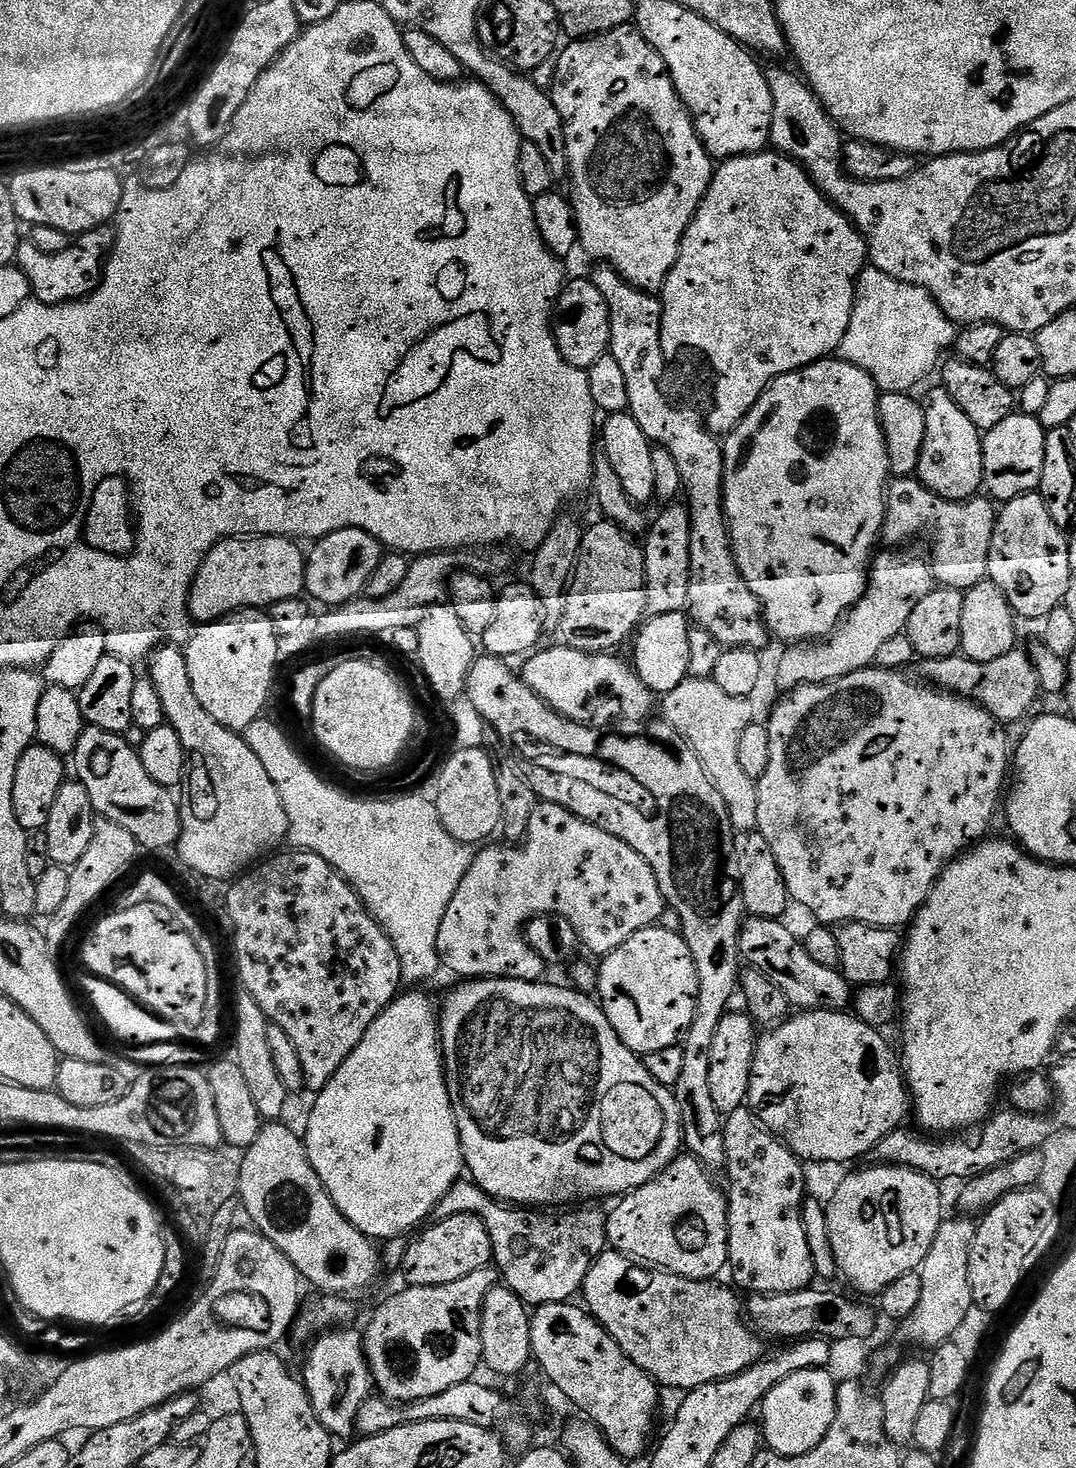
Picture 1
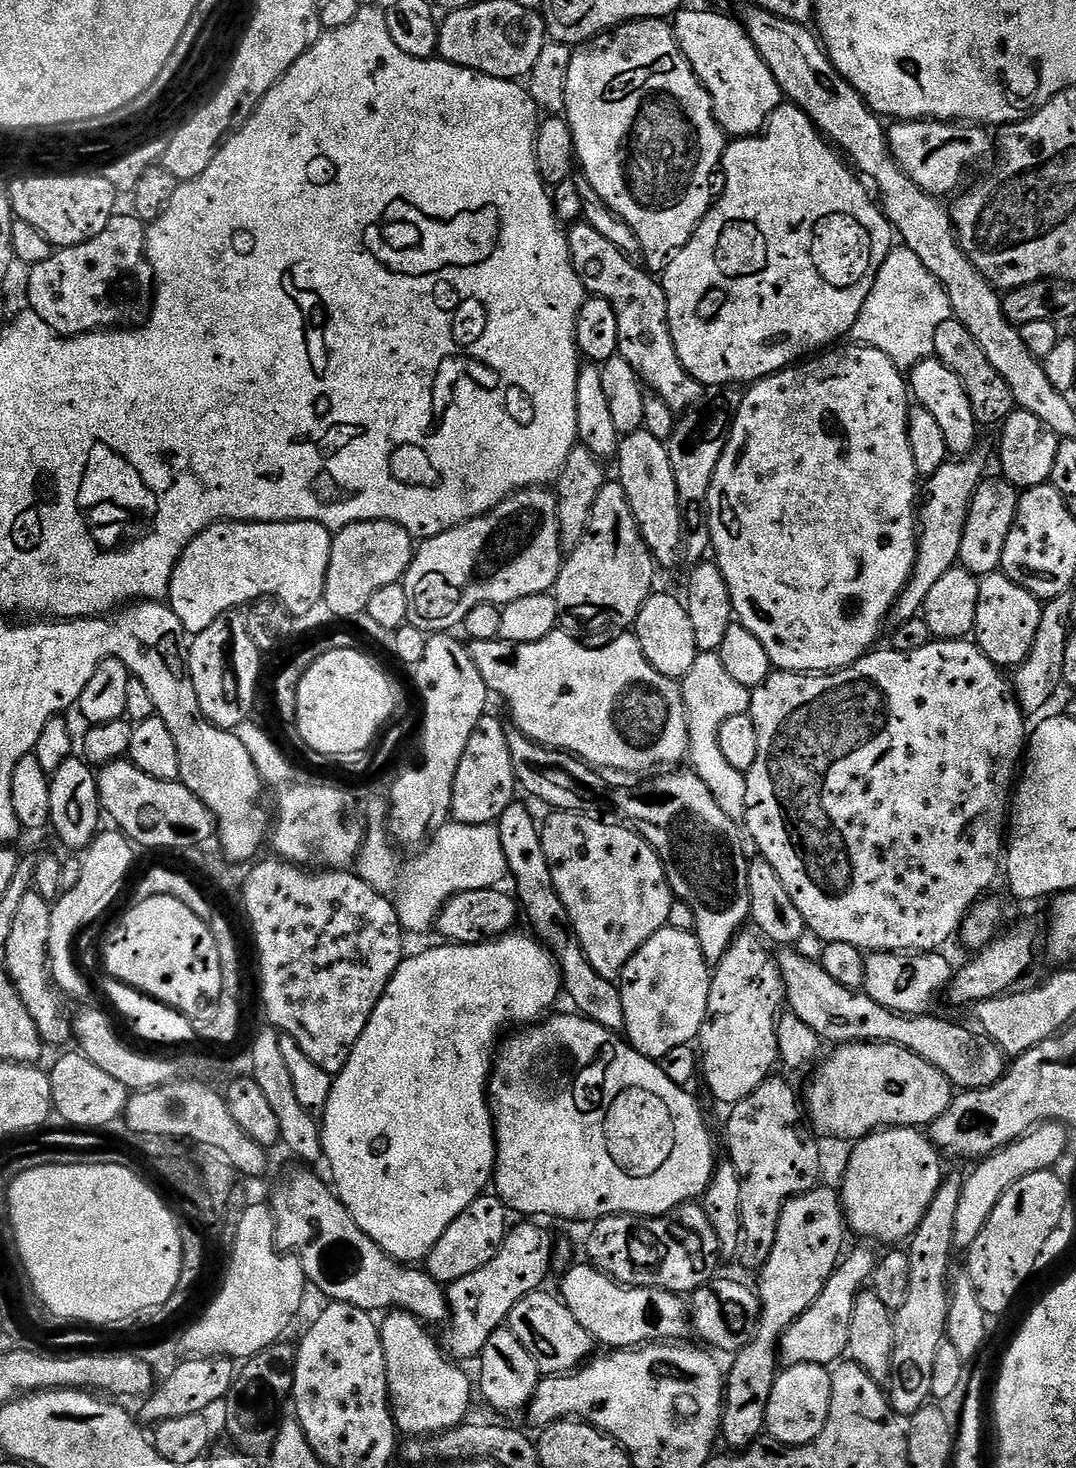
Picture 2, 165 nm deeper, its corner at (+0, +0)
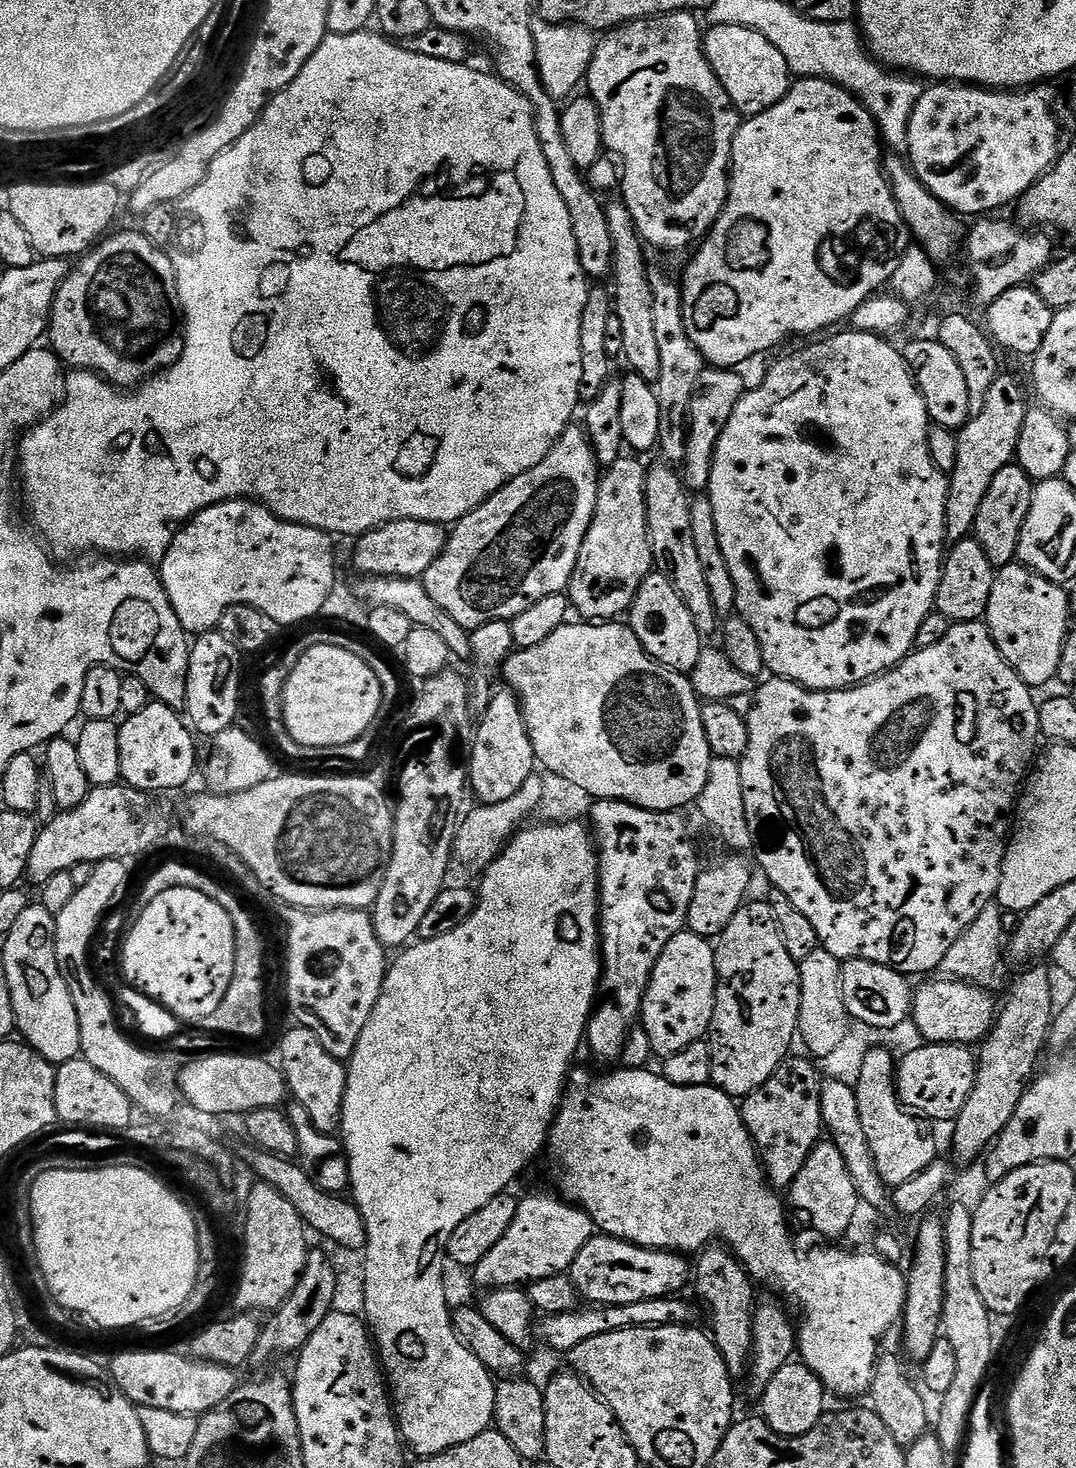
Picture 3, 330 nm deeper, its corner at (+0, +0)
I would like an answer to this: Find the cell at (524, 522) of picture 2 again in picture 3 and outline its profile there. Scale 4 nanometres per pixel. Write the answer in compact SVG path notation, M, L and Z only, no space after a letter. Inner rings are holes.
M569 426L565 430L560 441L552 447L550 454L546 454L546 458L542 458L542 462L538 462L538 466L503 484L485 504L456 521L448 545L434 566L424 572L422 583L430 598L434 598L434 602L438 602L438 606L442 606L442 610L464 628L471 630L495 620L510 622L522 614L522 610L534 606L534 602L564 592L572 581L582 542L592 524L601 478L587 431L576 427Z

